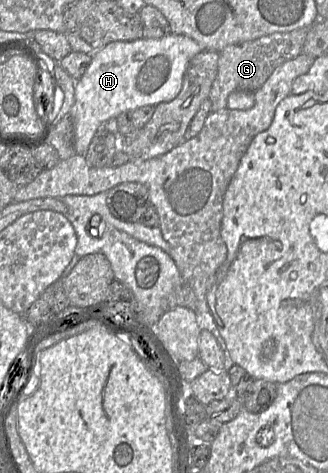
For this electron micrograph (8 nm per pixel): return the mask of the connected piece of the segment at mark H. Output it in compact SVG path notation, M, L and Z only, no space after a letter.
M174 33L158 39L143 37L134 41L115 41L95 50L91 54L92 61L89 67L83 76L75 81L75 103L70 115L74 124L76 154L86 155L96 131L107 120L142 106L156 106L173 100L181 91L189 61L202 51L203 48L192 38Z

